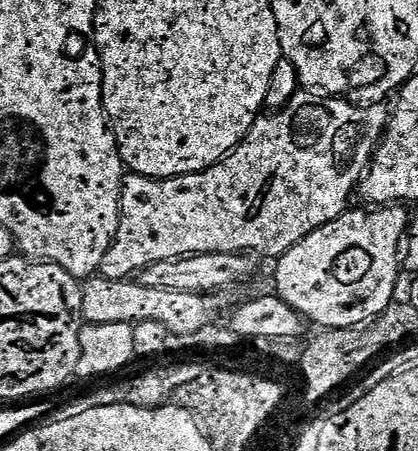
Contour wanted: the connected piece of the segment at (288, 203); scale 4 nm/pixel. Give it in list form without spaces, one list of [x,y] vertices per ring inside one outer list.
[[[301,90],[290,98],[285,108],[273,111],[271,114],[262,114],[254,122],[252,129],[244,135],[244,141],[237,148],[233,148],[223,160],[217,164],[211,164],[205,172],[195,172],[185,176],[175,176],[169,180],[153,180],[150,176],[137,176],[128,174],[124,177],[124,188],[120,191],[120,225],[116,231],[114,242],[102,258],[98,269],[99,275],[111,280],[126,280],[135,277],[145,268],[154,266],[156,262],[167,260],[180,260],[184,256],[201,256],[202,254],[214,254],[215,252],[234,252],[237,254],[257,254],[279,258],[286,250],[290,250],[306,234],[334,222],[344,212],[349,211],[348,199],[354,196],[359,189],[360,181],[364,179],[364,173],[372,165],[372,158],[376,155],[376,147],[384,138],[384,132],[388,129],[390,112],[384,104],[369,104],[361,106],[353,104],[347,98],[325,98],[312,90]]]

